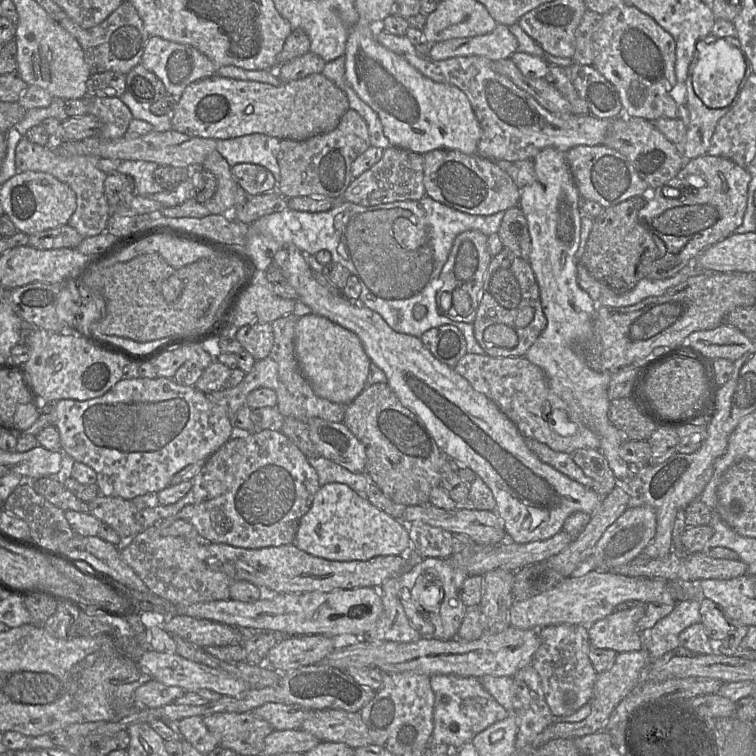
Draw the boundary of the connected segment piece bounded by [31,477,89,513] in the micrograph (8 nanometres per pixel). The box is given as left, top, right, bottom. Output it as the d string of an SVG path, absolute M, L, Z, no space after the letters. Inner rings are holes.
M44 477L33 480L31 483L39 495L63 511L73 510L89 513L88 504L79 500L61 481L55 478Z

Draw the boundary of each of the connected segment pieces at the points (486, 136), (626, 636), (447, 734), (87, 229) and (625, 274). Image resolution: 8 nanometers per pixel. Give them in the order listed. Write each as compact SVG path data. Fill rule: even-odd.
M383 24L370 28L379 44L404 57L422 75L437 83L453 85L466 95L481 126L482 135L477 145L477 154L482 157L495 162L515 162L533 160L547 147L567 152L579 145L602 145L612 123L613 119L597 118L592 114L555 114L548 111L509 78L496 73L485 57L467 56L434 61L420 55L406 35L389 34L383 30Z
M646 604L618 611L588 627L592 646L599 649L610 649L619 653L640 651L643 649L639 620L645 615Z
M435 675L430 677L430 685L435 696L430 746L445 744L460 749L472 742L477 734L508 716L505 708L484 689L478 678Z
M23 137L16 147L16 169L18 172L36 171L51 174L67 184L76 194L77 207L68 224L83 238L92 237L106 231L112 215L104 193L107 174L98 167L100 157L94 155L65 157L56 152L53 145L41 146Z
M634 196L614 206L604 208L593 219L593 226L579 263L603 286L617 294L630 291L649 271L659 257L659 249L651 233L639 222L638 212L646 204L642 196Z

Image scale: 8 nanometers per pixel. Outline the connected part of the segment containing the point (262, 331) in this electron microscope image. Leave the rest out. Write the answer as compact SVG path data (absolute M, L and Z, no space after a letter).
M252 323L239 328L236 332L236 339L257 361L264 359L270 353L274 334L271 324Z

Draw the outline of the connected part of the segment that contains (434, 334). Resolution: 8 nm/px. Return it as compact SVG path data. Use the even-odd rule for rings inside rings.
M452 325L431 328L420 340L434 357L452 368L467 353L464 335Z

